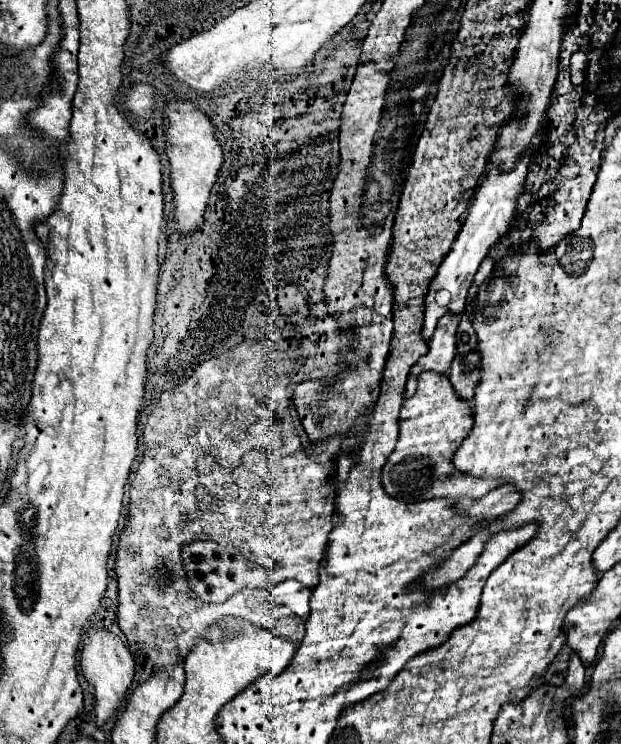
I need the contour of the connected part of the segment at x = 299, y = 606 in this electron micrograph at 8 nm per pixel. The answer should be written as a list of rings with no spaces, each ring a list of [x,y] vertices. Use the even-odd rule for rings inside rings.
[[[285,580],[281,584],[277,584],[275,588],[271,588],[271,596],[275,604],[285,604],[289,606],[297,616],[301,616],[303,620],[309,614],[309,596],[311,596],[311,588],[303,586],[297,580]]]

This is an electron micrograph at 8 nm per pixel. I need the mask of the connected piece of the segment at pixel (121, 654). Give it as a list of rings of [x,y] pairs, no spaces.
[[[89,630],[83,652],[81,652],[81,670],[89,686],[93,688],[95,698],[95,722],[101,728],[123,704],[127,690],[131,688],[133,676],[135,676],[135,660],[131,656],[131,650],[127,644],[107,630]]]

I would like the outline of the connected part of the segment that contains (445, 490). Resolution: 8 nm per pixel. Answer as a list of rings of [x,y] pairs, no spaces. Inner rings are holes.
[[[423,372],[417,378],[417,392],[403,400],[399,416],[399,440],[393,454],[381,470],[381,482],[389,496],[403,502],[417,502],[425,498],[445,498],[457,502],[459,498],[479,498],[497,488],[493,478],[471,478],[459,474],[451,466],[451,458],[473,426],[473,408],[463,402],[445,374]]]

